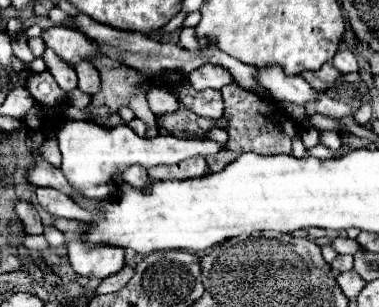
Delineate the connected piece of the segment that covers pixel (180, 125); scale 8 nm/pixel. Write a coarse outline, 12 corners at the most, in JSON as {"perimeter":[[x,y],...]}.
{"perimeter":[[186,105],[158,117],[170,135],[206,139],[214,119],[190,113]]}

